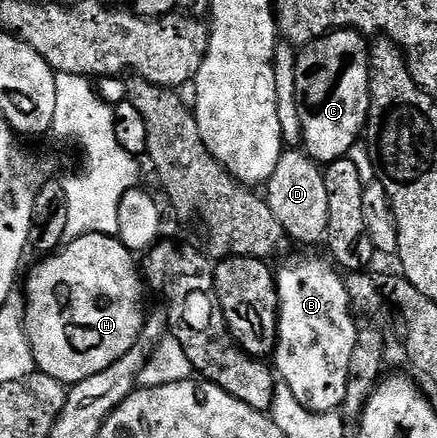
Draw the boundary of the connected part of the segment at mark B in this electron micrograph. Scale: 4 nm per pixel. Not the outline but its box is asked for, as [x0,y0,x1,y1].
[271,257,359,413]

